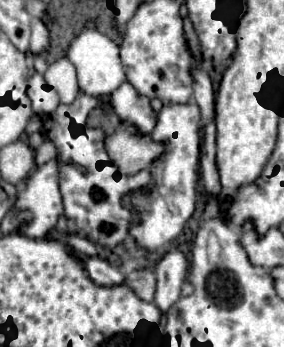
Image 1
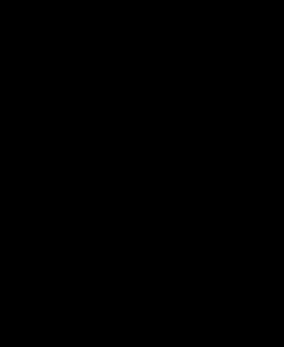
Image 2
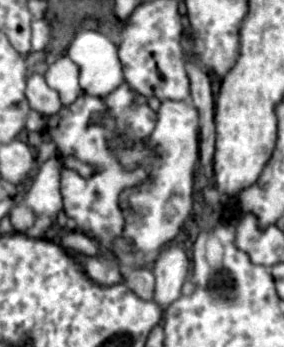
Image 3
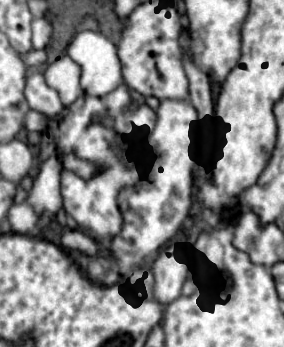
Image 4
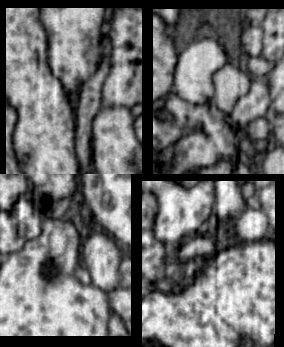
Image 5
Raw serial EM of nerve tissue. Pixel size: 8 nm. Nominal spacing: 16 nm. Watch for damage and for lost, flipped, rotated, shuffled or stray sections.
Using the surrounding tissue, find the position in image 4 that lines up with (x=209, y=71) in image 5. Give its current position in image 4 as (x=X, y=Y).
(x=84, y=63)

